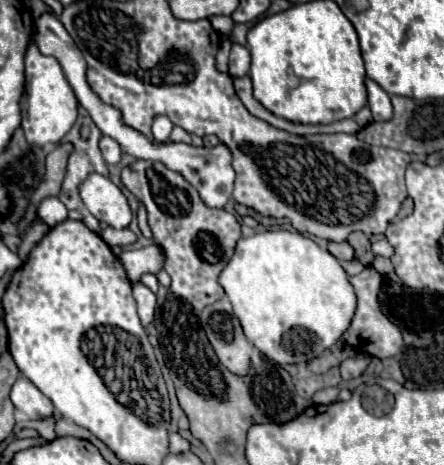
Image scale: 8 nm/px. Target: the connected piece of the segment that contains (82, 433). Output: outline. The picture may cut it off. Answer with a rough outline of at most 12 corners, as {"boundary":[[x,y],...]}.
{"boundary":[[60,419],[56,437],[72,435],[78,439],[90,439],[86,429],[68,419]]}

